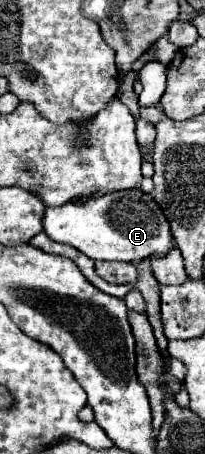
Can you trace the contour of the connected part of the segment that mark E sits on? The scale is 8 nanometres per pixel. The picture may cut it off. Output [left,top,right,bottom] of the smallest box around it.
[44,188,174,262]

